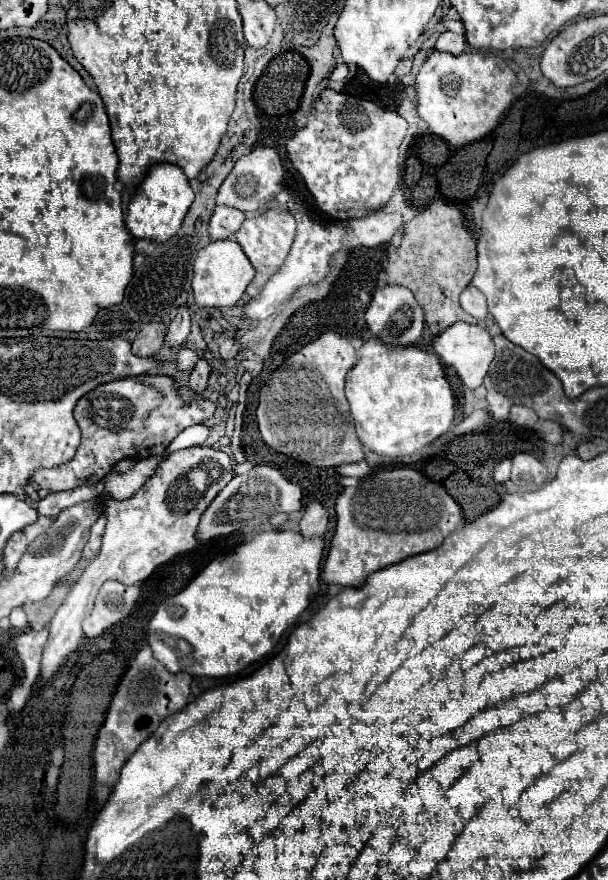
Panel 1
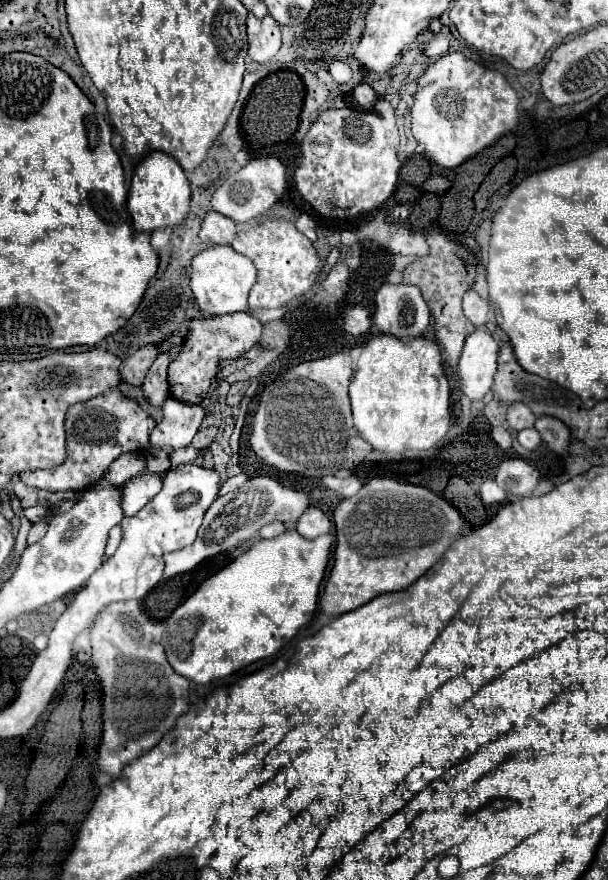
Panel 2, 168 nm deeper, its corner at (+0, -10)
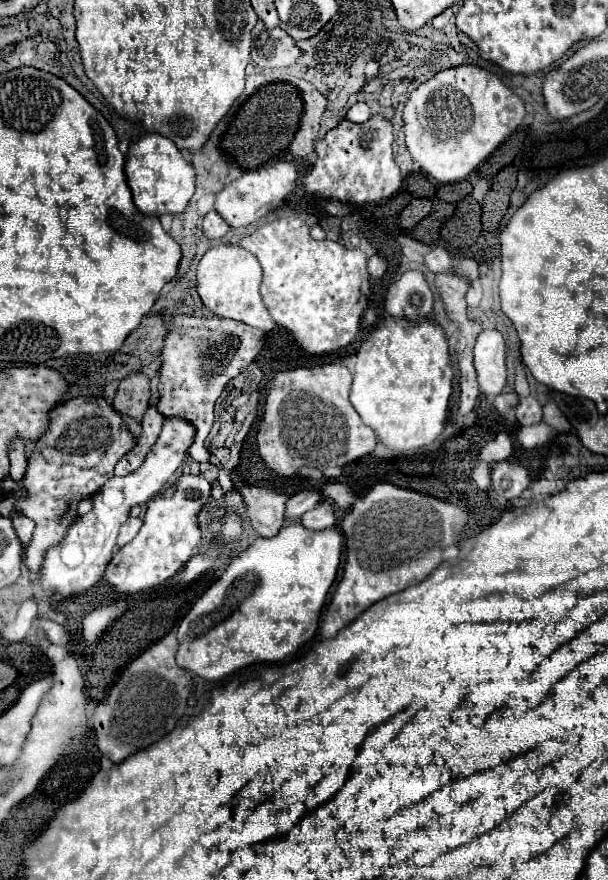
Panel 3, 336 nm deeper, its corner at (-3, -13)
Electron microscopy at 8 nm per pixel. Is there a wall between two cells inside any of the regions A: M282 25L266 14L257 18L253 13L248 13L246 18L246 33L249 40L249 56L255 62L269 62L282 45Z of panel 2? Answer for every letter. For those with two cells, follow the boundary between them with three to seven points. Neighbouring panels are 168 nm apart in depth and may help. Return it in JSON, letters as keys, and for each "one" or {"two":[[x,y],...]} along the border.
{"A":"one"}

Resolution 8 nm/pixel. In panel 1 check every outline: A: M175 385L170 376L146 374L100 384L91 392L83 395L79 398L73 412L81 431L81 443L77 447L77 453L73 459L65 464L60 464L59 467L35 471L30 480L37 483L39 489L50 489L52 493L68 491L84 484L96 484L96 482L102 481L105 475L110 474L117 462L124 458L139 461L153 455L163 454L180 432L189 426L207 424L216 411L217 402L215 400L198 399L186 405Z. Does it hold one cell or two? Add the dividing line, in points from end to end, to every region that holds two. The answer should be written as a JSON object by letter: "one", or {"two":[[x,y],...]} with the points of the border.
{"A":"one"}

